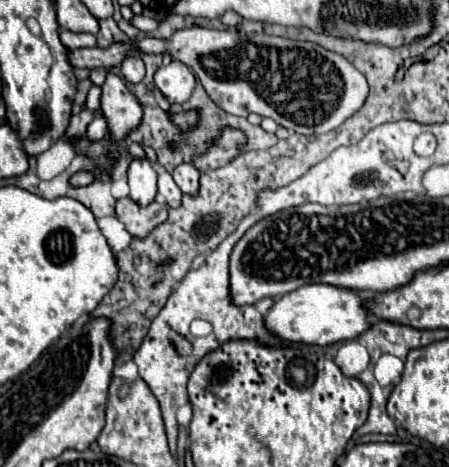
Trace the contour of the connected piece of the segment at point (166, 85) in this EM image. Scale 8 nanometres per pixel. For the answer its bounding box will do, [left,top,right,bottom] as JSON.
[154,61,196,105]

